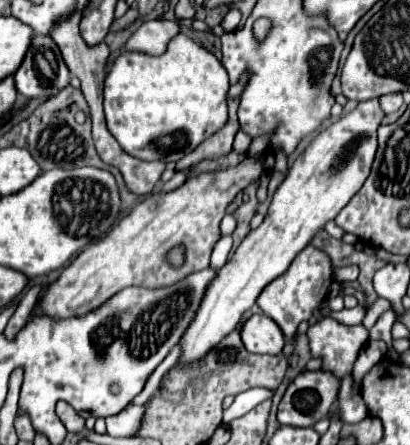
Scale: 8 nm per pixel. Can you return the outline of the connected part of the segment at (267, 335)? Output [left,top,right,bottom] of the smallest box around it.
[240,315,286,355]

